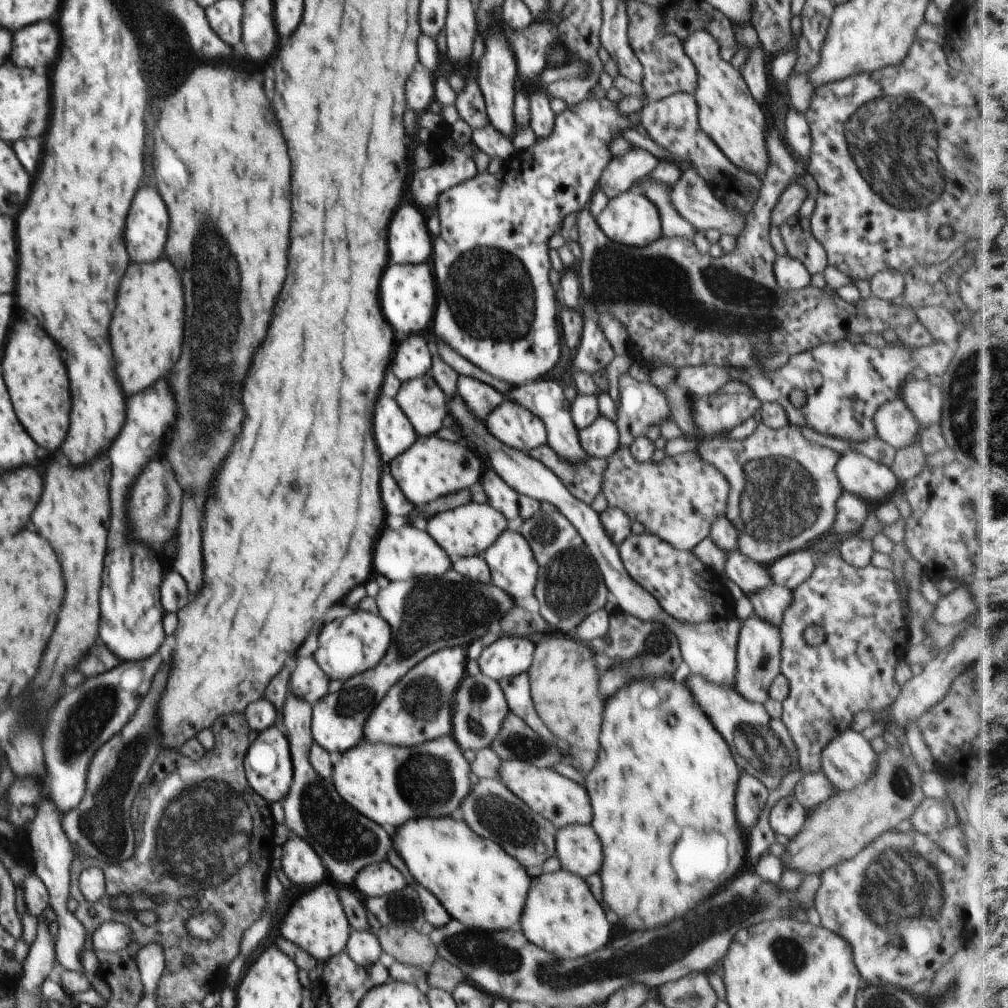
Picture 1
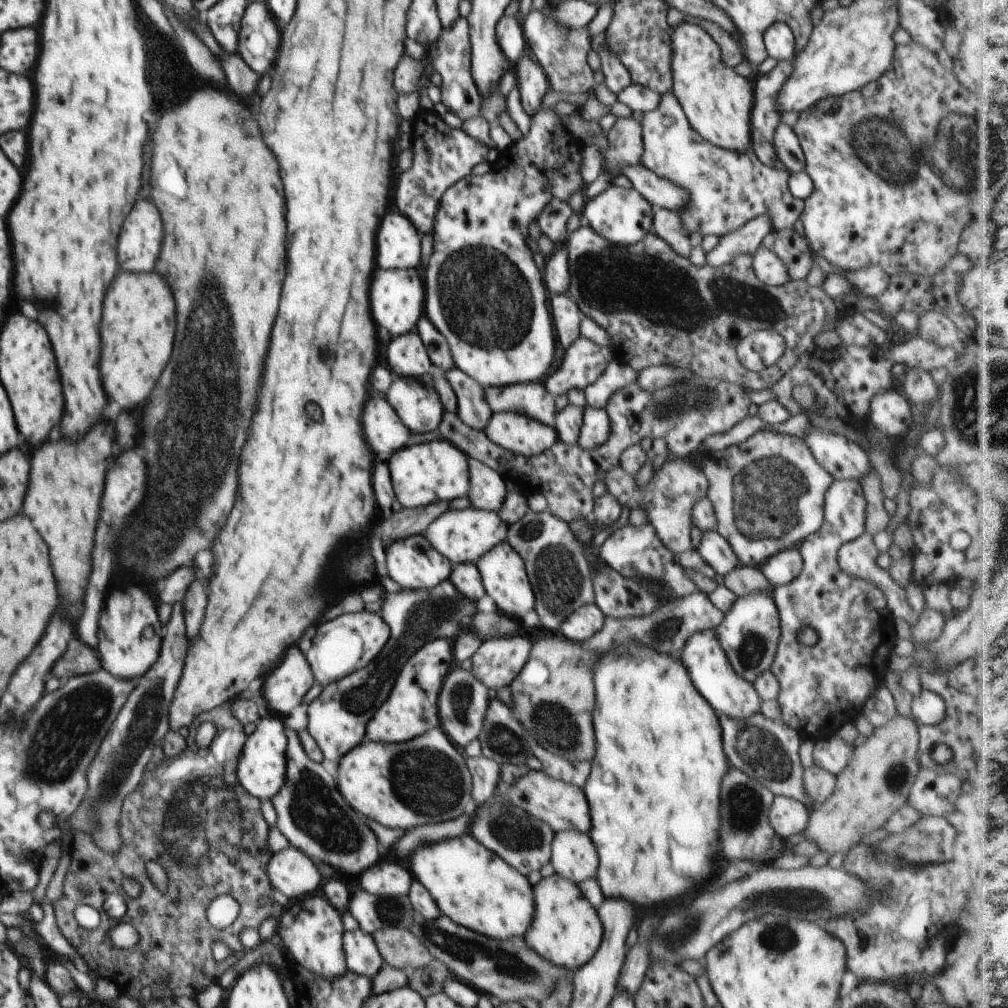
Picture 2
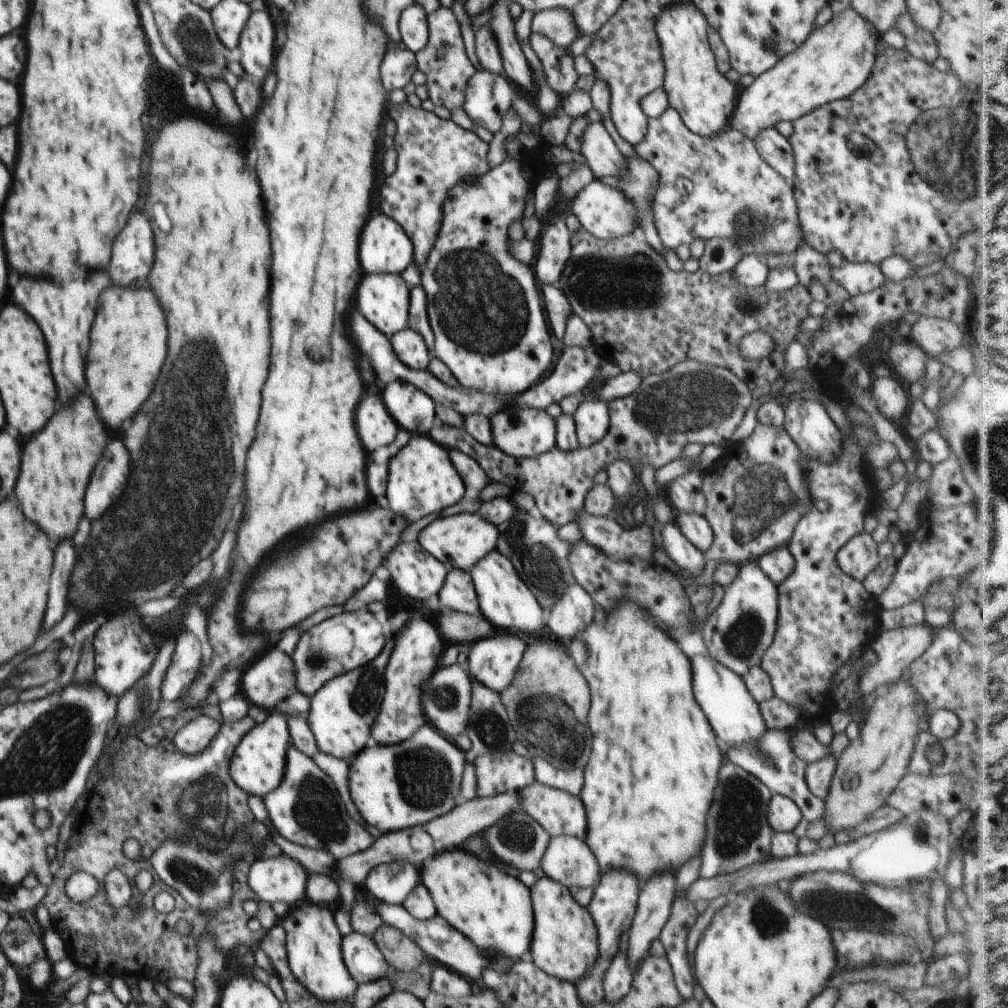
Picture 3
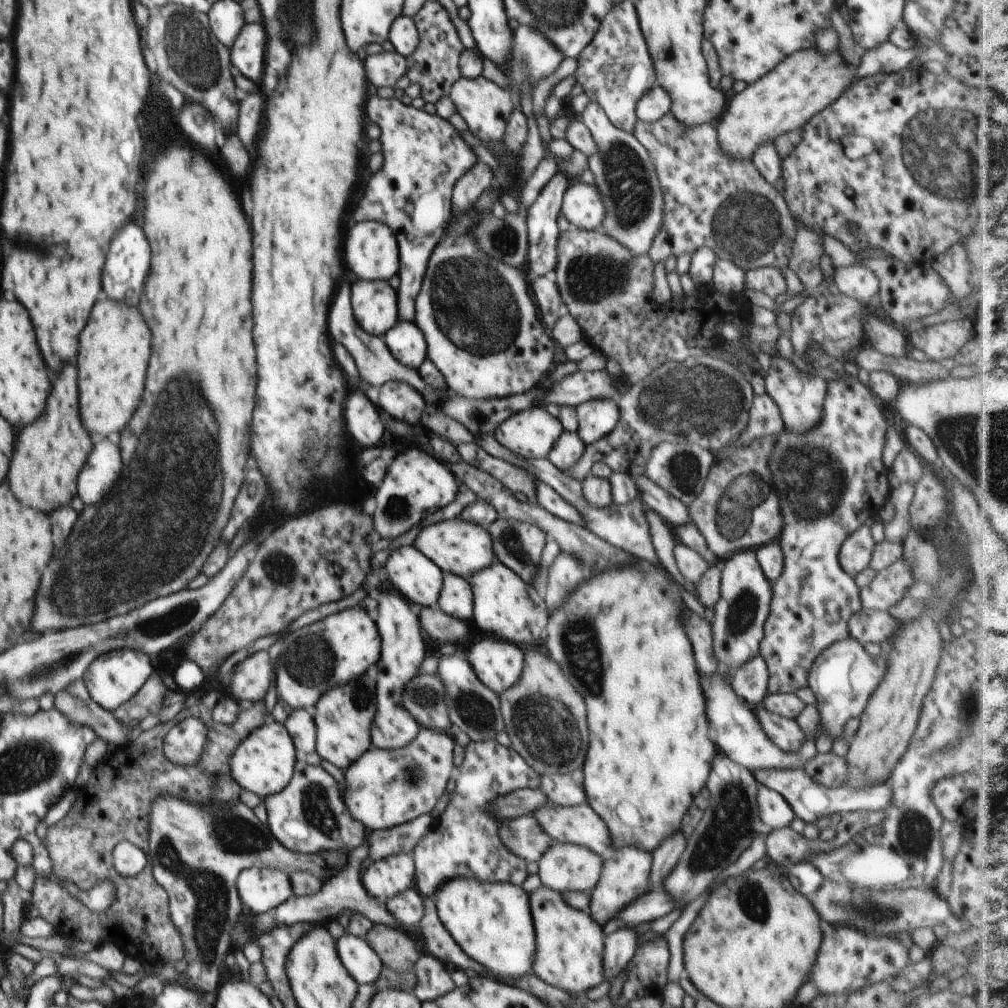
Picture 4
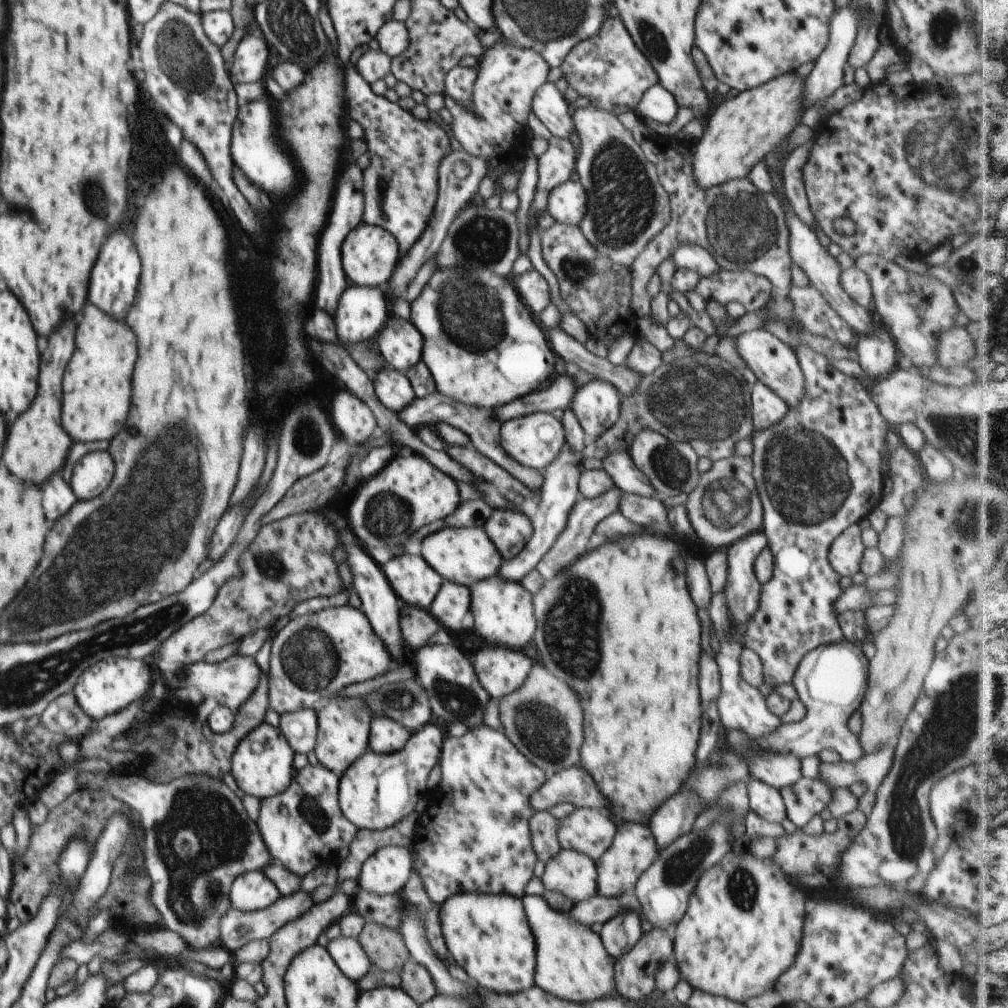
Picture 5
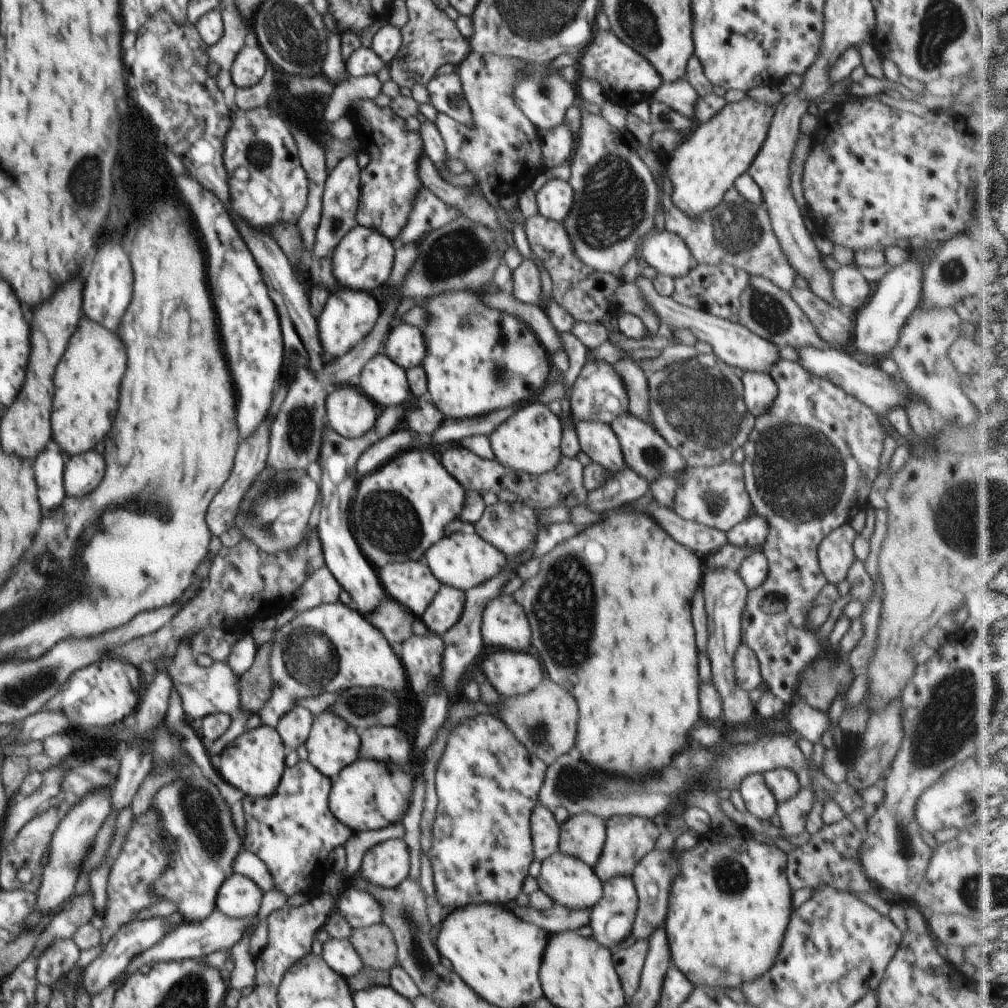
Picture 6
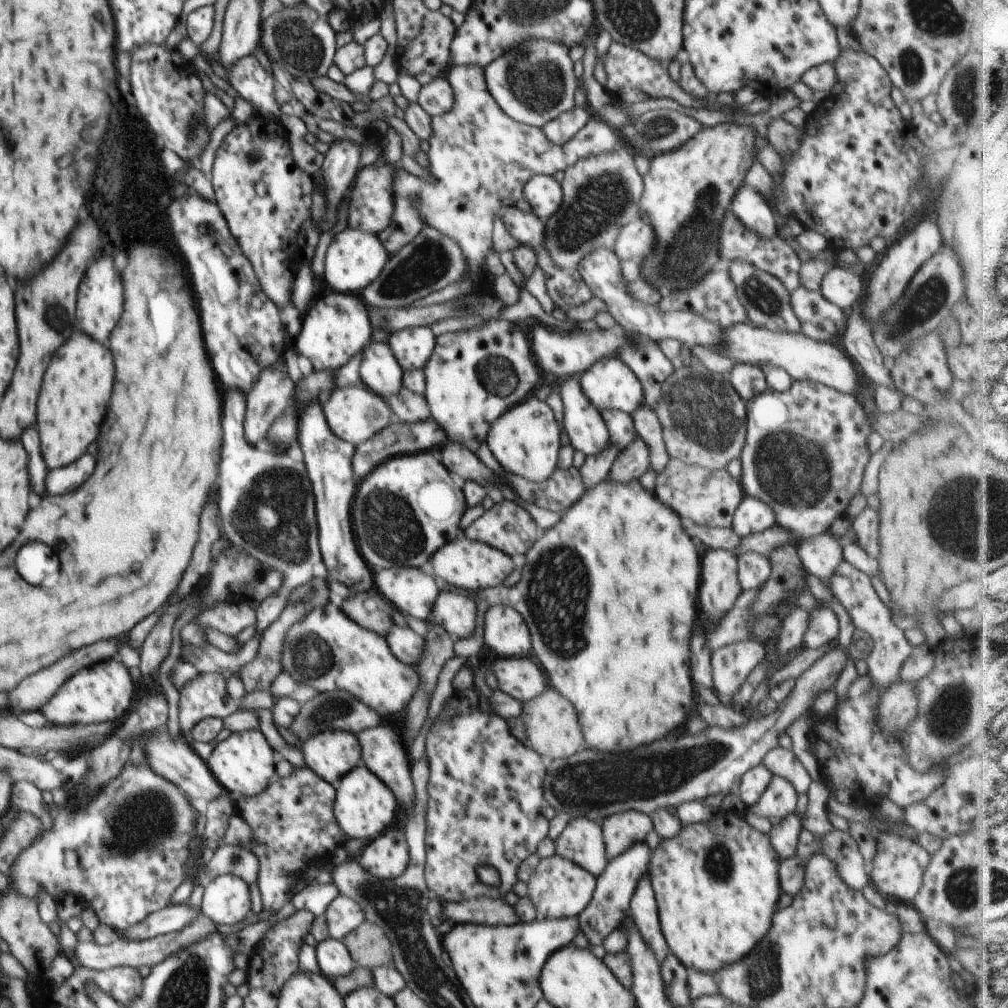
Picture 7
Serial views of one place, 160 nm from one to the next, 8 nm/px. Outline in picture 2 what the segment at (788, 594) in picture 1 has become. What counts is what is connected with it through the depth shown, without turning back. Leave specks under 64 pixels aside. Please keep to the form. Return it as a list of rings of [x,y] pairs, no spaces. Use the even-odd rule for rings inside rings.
[[[736,567],[724,578],[727,586],[738,598],[769,591],[772,595],[776,587],[764,576],[762,569],[755,567]]]

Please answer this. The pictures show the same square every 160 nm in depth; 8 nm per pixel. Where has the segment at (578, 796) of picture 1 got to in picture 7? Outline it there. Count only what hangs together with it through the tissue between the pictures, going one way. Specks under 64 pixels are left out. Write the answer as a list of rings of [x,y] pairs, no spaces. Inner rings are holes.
[[[588,817],[571,819],[555,840],[555,854],[579,864],[598,877],[608,864],[600,823]]]

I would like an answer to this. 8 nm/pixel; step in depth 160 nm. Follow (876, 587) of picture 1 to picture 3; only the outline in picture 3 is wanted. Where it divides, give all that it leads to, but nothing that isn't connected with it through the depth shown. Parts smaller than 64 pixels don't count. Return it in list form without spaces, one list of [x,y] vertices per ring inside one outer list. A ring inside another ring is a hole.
[[[852,424],[853,426],[853,438],[846,439],[843,436],[843,450],[839,452],[839,457],[835,459],[832,463],[819,463],[816,461],[812,461],[811,459],[806,460],[807,469],[809,470],[807,476],[807,487],[810,489],[811,497],[813,498],[813,504],[815,500],[826,500],[828,502],[828,510],[826,512],[819,512],[815,506],[808,511],[795,526],[795,531],[793,532],[791,541],[787,544],[788,550],[792,553],[792,556],[795,560],[794,570],[790,573],[790,576],[786,578],[782,584],[777,585],[778,589],[778,602],[779,602],[779,613],[777,616],[777,629],[774,635],[773,643],[768,647],[768,650],[764,653],[764,656],[761,658],[760,667],[766,672],[766,674],[770,677],[773,693],[780,700],[783,700],[788,705],[796,708],[800,714],[800,720],[804,721],[808,726],[810,726],[810,730],[813,730],[814,726],[822,725],[824,722],[828,722],[829,717],[834,711],[834,705],[832,702],[832,692],[835,690],[832,688],[834,686],[834,674],[838,672],[838,668],[840,666],[844,666],[848,660],[850,660],[850,656],[854,654],[854,650],[859,647],[872,647],[872,644],[880,634],[882,634],[881,630],[881,612],[882,608],[880,608],[880,604],[877,601],[874,595],[871,595],[864,589],[862,583],[855,578],[852,578],[850,575],[847,575],[836,562],[836,555],[838,550],[842,548],[842,545],[845,545],[851,538],[854,536],[864,533],[864,517],[867,514],[873,514],[877,507],[877,500],[880,496],[880,492],[876,487],[876,480],[873,475],[873,469],[868,465],[868,462],[864,460],[864,448],[866,446],[874,446],[874,443],[877,443],[879,438],[875,432],[874,426],[873,428],[867,428],[865,425],[857,425]]]

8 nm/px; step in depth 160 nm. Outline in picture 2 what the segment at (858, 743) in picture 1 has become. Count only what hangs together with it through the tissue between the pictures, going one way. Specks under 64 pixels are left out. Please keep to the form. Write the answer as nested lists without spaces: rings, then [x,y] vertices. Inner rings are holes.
[[[840,735],[826,736],[815,742],[814,764],[837,777],[848,766],[853,750]]]

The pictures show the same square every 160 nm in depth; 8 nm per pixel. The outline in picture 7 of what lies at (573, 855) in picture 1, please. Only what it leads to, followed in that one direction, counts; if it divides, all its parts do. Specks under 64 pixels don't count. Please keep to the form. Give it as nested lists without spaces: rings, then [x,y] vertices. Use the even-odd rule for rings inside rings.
[[[552,855],[540,859],[538,866],[532,873],[527,883],[528,893],[537,910],[537,919],[571,919],[589,905],[597,885],[597,877],[583,869],[579,864],[562,858],[560,855]]]

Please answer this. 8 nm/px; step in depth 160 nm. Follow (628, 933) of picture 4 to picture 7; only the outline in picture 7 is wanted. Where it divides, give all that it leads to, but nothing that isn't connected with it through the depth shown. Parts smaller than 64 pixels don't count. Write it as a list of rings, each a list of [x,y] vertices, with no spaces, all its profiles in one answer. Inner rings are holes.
[[[646,842],[635,843],[620,856],[613,858],[597,877],[597,885],[589,905],[579,914],[579,928],[591,944],[602,944],[605,938],[621,926],[630,914],[630,903],[634,896],[639,880],[648,872],[647,868],[652,850]]]

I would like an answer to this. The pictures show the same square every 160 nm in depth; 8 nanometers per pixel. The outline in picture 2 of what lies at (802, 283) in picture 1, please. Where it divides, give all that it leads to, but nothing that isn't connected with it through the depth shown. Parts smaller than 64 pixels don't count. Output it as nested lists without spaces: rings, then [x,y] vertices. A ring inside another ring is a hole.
[[[763,246],[757,248],[753,256],[753,267],[758,280],[764,284],[779,287],[790,282],[786,265],[773,251]]]

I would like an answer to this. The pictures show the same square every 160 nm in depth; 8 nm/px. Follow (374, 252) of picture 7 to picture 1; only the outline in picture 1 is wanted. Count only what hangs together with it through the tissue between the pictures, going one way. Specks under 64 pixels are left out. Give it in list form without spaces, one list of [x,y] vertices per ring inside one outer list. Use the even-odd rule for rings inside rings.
[[[414,204],[400,206],[388,226],[388,248],[390,248],[390,264],[422,264],[430,262],[433,251],[433,237],[426,223],[429,214],[422,212]]]

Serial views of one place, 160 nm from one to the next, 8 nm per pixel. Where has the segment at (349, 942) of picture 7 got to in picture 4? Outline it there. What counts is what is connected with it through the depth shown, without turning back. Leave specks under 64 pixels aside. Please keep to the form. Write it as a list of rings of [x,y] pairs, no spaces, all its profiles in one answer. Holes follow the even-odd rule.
[[[374,925],[366,936],[368,944],[376,951],[384,967],[405,973],[414,968],[422,956],[408,933],[386,925]]]

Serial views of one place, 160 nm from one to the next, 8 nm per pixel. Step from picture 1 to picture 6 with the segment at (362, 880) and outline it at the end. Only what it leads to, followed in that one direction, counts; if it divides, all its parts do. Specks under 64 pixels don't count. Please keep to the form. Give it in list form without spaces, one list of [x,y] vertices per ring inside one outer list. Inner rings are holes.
[[[404,839],[375,844],[364,855],[359,877],[377,887],[395,889],[409,876],[411,858]]]

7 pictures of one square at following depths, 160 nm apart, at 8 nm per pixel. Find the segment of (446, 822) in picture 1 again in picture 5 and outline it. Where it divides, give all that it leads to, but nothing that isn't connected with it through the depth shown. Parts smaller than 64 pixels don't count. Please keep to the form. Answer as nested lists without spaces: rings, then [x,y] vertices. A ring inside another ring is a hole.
[[[464,893],[445,900],[439,908],[439,921],[448,952],[484,989],[516,994],[535,985],[536,939],[528,924],[522,899],[509,894]]]

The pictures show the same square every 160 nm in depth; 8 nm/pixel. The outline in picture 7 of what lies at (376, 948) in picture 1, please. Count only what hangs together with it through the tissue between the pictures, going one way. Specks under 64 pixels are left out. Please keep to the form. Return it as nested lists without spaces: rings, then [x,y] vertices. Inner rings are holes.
[[[328,937],[315,947],[320,973],[330,981],[350,974],[356,967],[350,951],[341,940]]]

